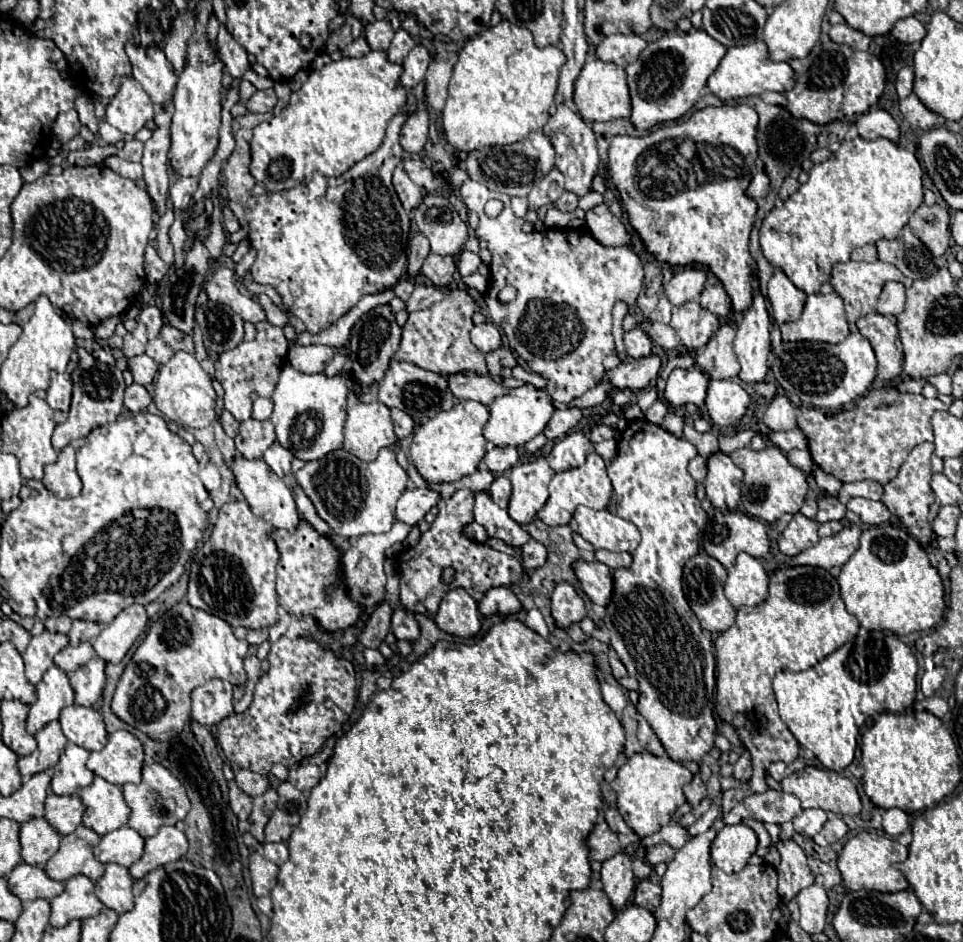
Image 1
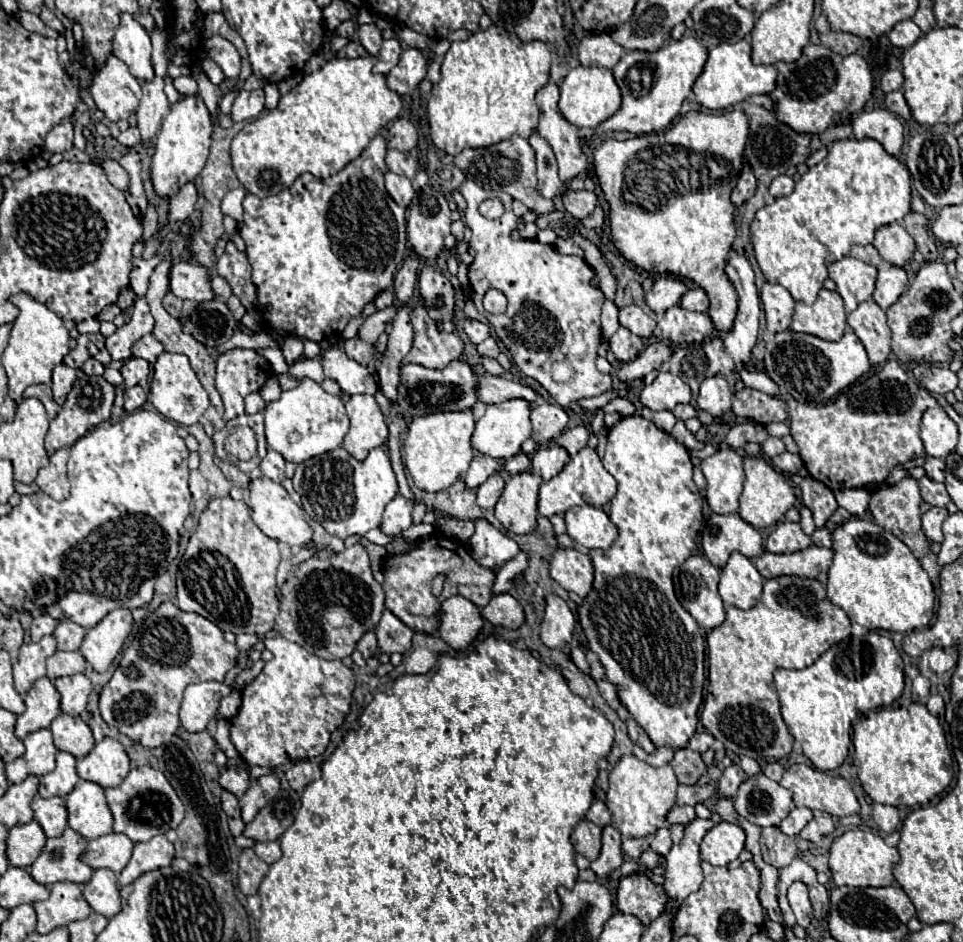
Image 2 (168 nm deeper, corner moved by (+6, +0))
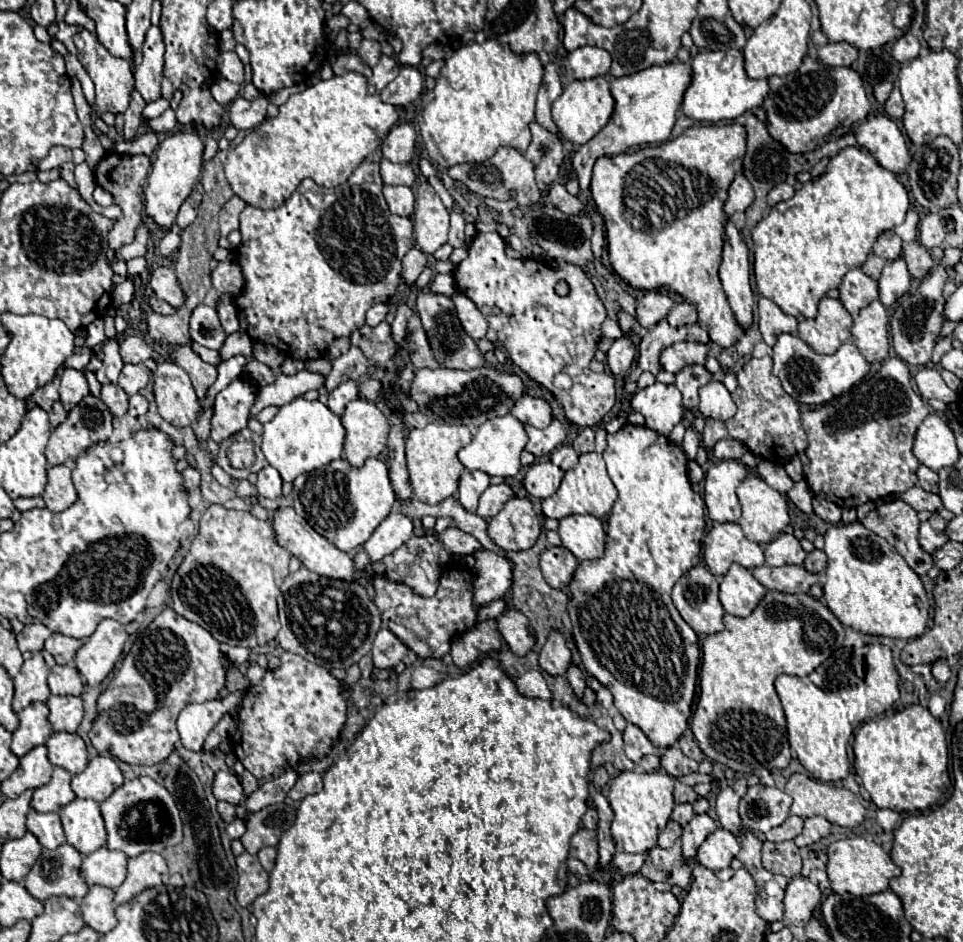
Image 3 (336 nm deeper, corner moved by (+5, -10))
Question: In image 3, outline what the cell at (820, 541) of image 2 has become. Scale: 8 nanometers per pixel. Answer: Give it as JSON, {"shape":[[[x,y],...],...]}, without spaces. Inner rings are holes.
{"shape":[[[814,549],[812,553],[808,553],[808,557],[804,561],[804,567],[808,571],[814,571],[814,573],[820,573],[822,575],[826,571],[826,561],[828,561],[826,553],[820,551],[820,549]]]}

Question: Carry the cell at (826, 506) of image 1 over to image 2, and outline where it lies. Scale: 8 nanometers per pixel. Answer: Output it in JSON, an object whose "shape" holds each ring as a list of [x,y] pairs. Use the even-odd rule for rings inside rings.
{"shape":[[[796,473],[788,474],[788,476],[792,482],[801,487],[803,503],[805,503],[805,507],[809,507],[813,511],[816,528],[823,527],[827,523],[827,519],[831,517],[831,513],[839,507],[833,491],[813,477],[800,477]]]}

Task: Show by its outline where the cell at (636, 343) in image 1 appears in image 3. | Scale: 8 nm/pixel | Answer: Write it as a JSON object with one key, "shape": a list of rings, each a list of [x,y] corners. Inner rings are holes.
{"shape":[[[622,337],[612,343],[606,355],[608,355],[610,371],[614,375],[622,375],[622,373],[628,373],[636,361],[636,345],[630,337]]]}

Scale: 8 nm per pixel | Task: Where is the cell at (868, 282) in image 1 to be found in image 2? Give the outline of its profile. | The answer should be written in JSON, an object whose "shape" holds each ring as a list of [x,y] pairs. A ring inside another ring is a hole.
{"shape":[[[847,255],[829,265],[829,277],[837,283],[837,293],[843,297],[845,311],[851,313],[859,303],[873,297],[877,269]]]}

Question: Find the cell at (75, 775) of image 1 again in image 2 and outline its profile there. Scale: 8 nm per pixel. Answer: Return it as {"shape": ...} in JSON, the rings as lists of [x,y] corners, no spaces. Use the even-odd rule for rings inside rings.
{"shape":[[[57,753],[57,767],[39,779],[41,797],[65,797],[73,791],[79,777],[75,771],[75,757],[71,753]]]}

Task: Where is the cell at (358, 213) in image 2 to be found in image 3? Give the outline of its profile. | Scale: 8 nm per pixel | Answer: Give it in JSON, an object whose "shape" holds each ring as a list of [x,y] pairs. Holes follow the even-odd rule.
{"shape":[[[362,161],[360,167],[350,175],[350,179],[344,185],[340,185],[338,193],[336,191],[322,189],[312,179],[304,179],[296,187],[296,191],[292,193],[292,197],[284,205],[280,205],[278,209],[264,211],[264,209],[258,209],[258,207],[252,207],[252,205],[246,205],[244,207],[244,211],[240,215],[242,243],[236,249],[236,259],[238,259],[238,265],[240,265],[242,273],[244,273],[246,283],[244,283],[242,295],[236,297],[236,305],[246,315],[248,335],[254,341],[262,341],[262,343],[274,345],[282,353],[286,353],[290,357],[298,357],[302,361],[318,359],[318,357],[324,357],[326,355],[326,349],[330,347],[330,343],[334,339],[348,337],[352,331],[360,329],[364,325],[364,315],[366,315],[366,311],[372,305],[376,305],[376,303],[388,303],[392,299],[392,295],[396,293],[396,289],[398,289],[398,285],[402,281],[400,279],[400,273],[402,273],[402,257],[414,245],[414,237],[412,237],[412,221],[406,219],[406,217],[400,217],[400,215],[390,213],[390,209],[386,205],[386,199],[382,195],[382,187],[384,187],[384,183],[382,183],[382,177],[380,177],[380,165],[378,165],[378,161]]]}

